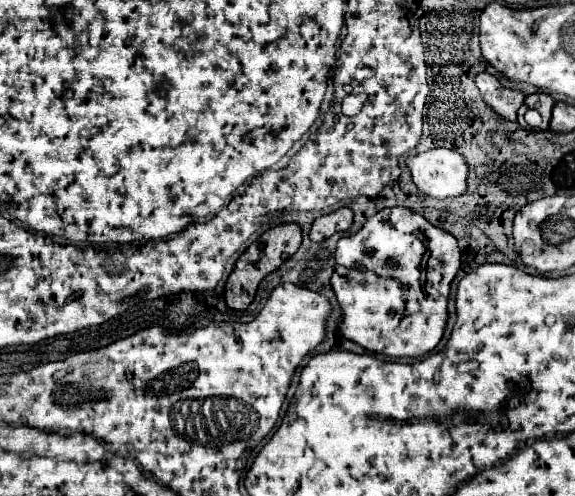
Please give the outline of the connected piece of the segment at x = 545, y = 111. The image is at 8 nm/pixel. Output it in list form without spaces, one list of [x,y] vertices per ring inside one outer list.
[[[542,92],[532,94],[532,96],[526,96],[526,100],[524,100],[522,108],[518,110],[518,124],[520,124],[522,128],[526,128],[526,130],[530,128],[530,126],[524,122],[524,114],[526,114],[526,110],[528,110],[528,108],[538,110],[538,112],[540,112],[540,116],[542,116],[542,124],[540,124],[536,130],[546,130],[546,128],[548,128],[548,124],[550,124],[550,118],[552,118],[554,100],[552,100],[548,94],[542,94]]]

